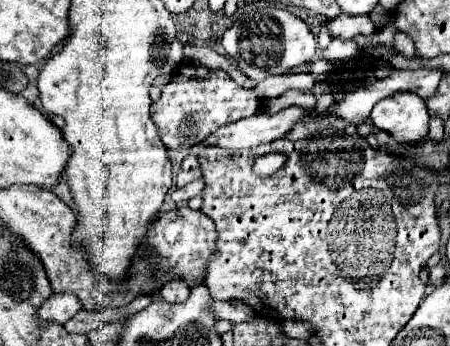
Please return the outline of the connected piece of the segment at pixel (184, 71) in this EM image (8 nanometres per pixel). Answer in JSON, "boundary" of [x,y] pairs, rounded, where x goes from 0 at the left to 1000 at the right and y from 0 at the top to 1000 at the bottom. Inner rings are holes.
{"boundary":[[[402,185],[384,214],[380,237],[367,243],[362,272],[336,306],[340,353],[349,358],[353,393],[371,428],[424,428],[447,416],[464,382],[478,382],[487,364],[527,353],[536,341],[562,335],[580,306],[580,289],[558,266],[536,254],[522,231],[509,225],[496,202],[469,202],[456,191]]]}

